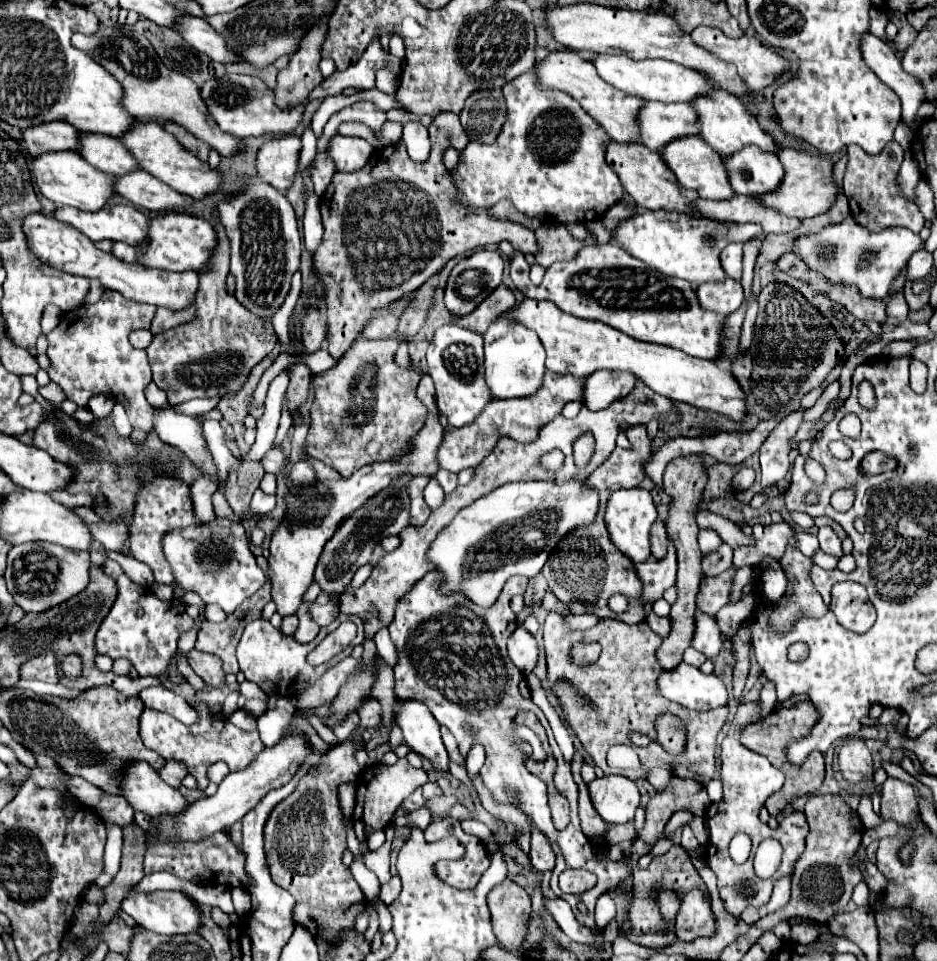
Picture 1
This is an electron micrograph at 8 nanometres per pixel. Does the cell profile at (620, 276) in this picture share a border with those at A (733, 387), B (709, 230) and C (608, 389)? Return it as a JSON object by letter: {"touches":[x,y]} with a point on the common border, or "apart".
{"A":{"touches":[619,329]},"B":{"touches":[650,266]},"C":"apart"}

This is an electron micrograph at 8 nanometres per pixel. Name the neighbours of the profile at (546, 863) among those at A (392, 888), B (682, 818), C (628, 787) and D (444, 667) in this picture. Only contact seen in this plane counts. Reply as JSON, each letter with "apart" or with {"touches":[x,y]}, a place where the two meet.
{"A":"apart","B":"apart","C":"apart","D":{"touches":[548,841]}}

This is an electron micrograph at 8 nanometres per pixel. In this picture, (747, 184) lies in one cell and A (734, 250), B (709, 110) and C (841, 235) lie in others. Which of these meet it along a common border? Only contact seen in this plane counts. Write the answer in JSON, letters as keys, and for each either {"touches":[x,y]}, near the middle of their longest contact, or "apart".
{"A":"apart","B":{"touches":[755,148]},"C":"apart"}

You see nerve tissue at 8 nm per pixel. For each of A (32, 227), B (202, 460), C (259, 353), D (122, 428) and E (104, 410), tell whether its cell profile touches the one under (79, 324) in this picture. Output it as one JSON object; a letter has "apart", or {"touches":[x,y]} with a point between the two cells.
{"A":{"touches":[131,299]},"B":{"touches":[151,418]},"C":{"touches":[149,363]},"D":{"touches":[128,416]},"E":{"touches":[97,395]}}

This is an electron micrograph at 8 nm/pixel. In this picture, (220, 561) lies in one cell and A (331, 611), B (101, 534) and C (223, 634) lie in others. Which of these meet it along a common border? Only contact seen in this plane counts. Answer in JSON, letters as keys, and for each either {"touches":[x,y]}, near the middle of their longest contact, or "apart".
{"A":"apart","B":"apart","C":{"touches":[247,597]}}

